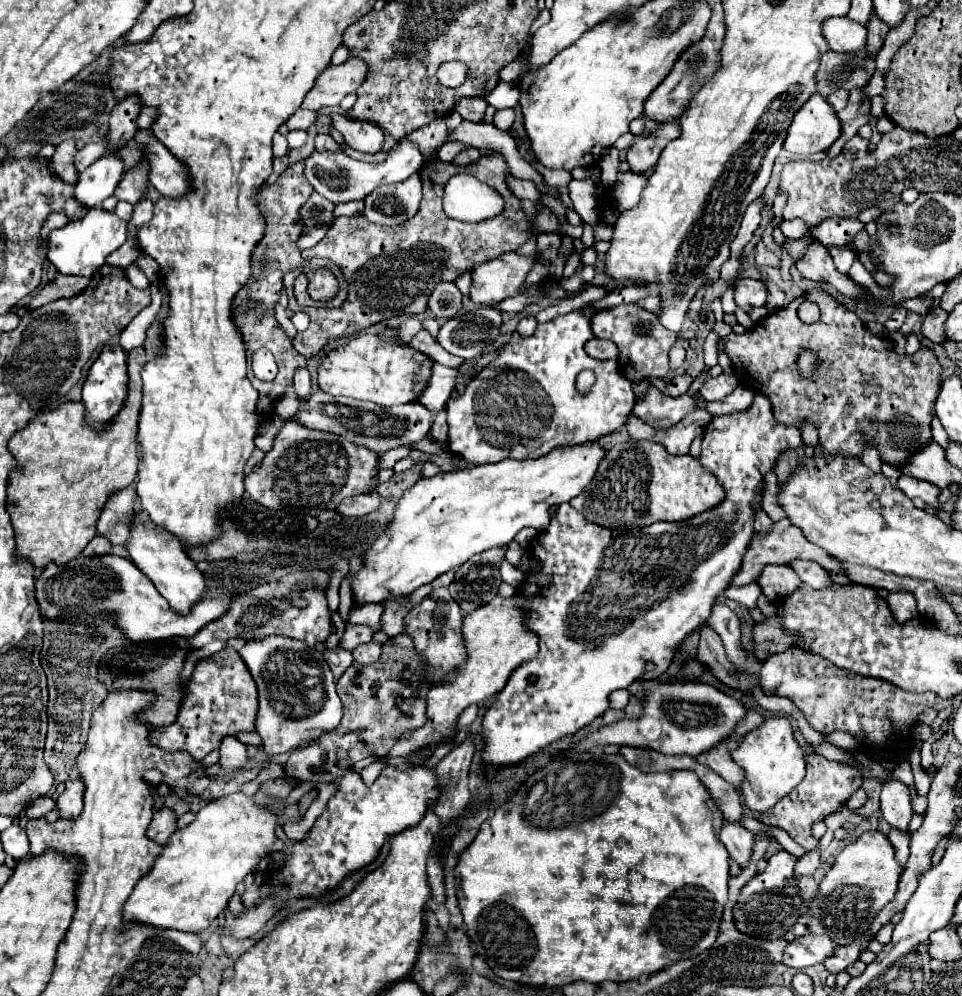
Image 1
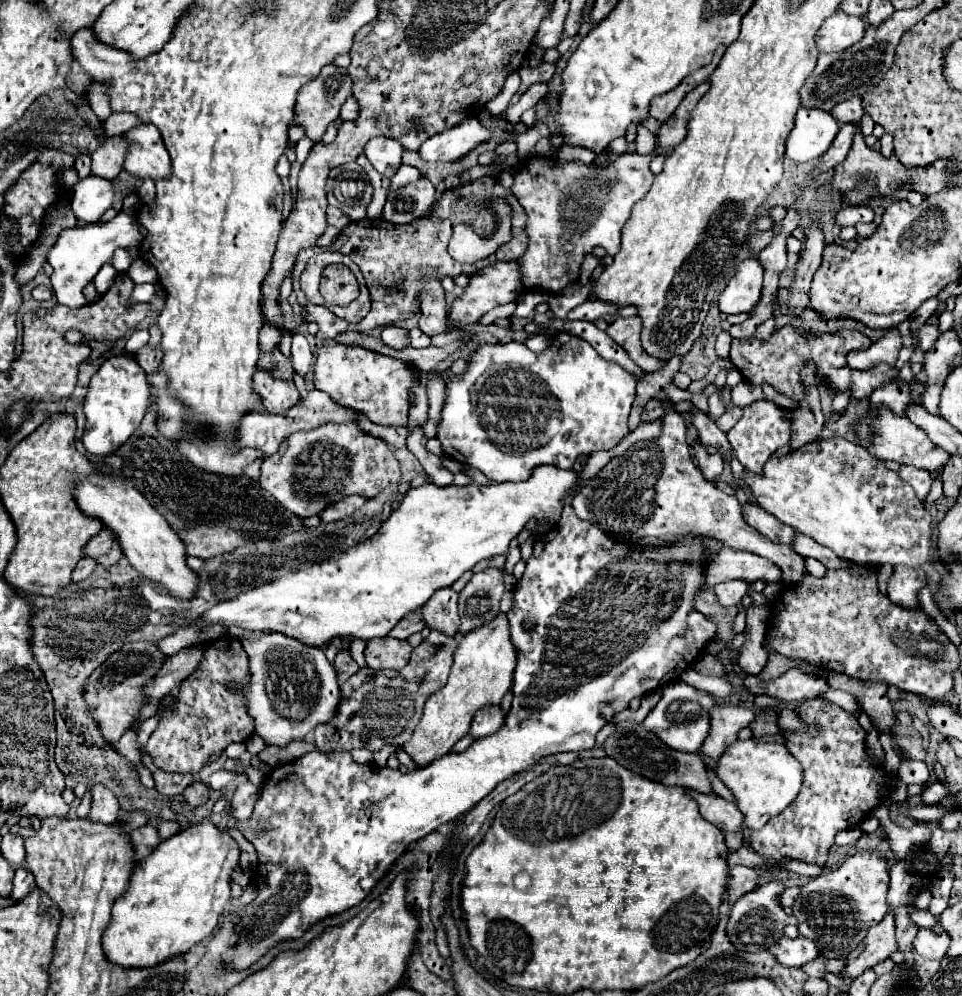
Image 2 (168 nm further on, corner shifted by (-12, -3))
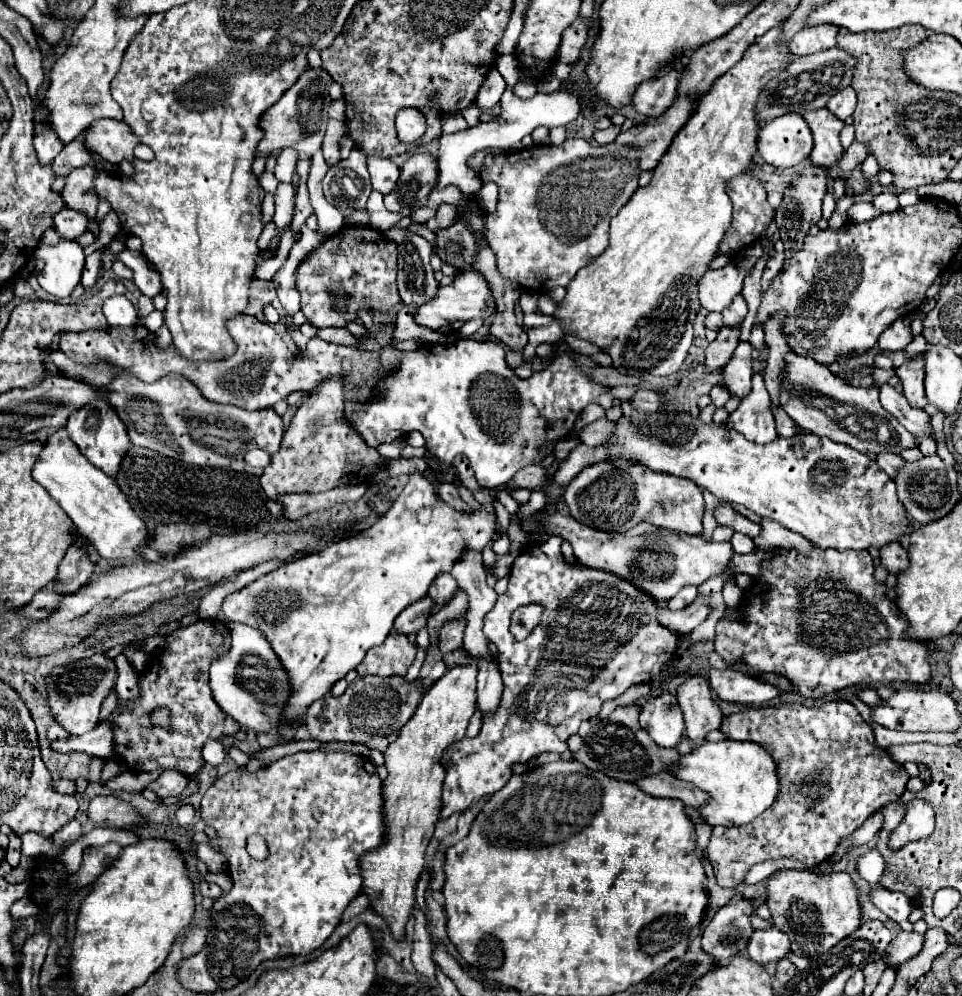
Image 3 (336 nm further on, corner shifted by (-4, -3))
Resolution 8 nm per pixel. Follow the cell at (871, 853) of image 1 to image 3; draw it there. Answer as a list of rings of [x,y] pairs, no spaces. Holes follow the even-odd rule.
[[[796,869],[776,871],[768,877],[768,883],[766,883],[766,903],[772,913],[772,923],[788,935],[792,953],[804,959],[816,959],[818,955],[830,951],[836,943],[840,943],[844,937],[854,933],[860,925],[858,889],[852,885],[852,879],[848,873],[830,873],[820,877],[814,871],[796,871]]]

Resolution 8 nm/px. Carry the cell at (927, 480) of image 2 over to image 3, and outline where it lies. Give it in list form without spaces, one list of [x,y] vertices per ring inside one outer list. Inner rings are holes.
[[[878,453],[876,455],[876,463],[882,471],[886,471],[890,477],[896,475],[896,471],[902,467],[904,459],[900,455],[894,455],[894,453]]]

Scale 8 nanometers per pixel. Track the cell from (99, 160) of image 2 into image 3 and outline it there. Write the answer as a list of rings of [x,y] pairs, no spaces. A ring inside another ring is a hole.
[[[78,167],[66,177],[66,185],[60,191],[62,201],[68,209],[86,213],[88,221],[96,219],[96,207],[98,207],[98,195],[92,191],[94,185],[94,167]]]

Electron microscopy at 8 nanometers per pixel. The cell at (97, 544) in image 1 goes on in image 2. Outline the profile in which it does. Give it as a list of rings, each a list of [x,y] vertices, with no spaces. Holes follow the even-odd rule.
[[[86,555],[86,557],[82,557],[82,559],[78,561],[78,567],[76,567],[74,575],[72,575],[72,581],[76,583],[76,581],[86,579],[86,577],[96,569],[96,567],[98,567],[98,563],[94,563],[94,559],[90,559],[88,555]]]

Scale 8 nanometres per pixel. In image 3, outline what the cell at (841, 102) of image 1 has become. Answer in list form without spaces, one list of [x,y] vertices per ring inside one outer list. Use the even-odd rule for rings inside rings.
[[[844,87],[842,91],[838,91],[826,103],[826,109],[830,109],[842,121],[854,113],[854,107],[856,107],[856,93],[850,87]]]

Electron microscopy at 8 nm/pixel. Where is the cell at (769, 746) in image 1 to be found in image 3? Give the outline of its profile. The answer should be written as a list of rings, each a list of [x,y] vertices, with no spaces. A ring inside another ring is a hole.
[[[724,739],[720,743],[704,743],[688,755],[680,755],[678,767],[674,767],[674,777],[696,785],[710,795],[710,801],[698,809],[698,813],[712,827],[750,823],[764,813],[778,795],[778,775],[772,757],[760,745],[750,741]]]

